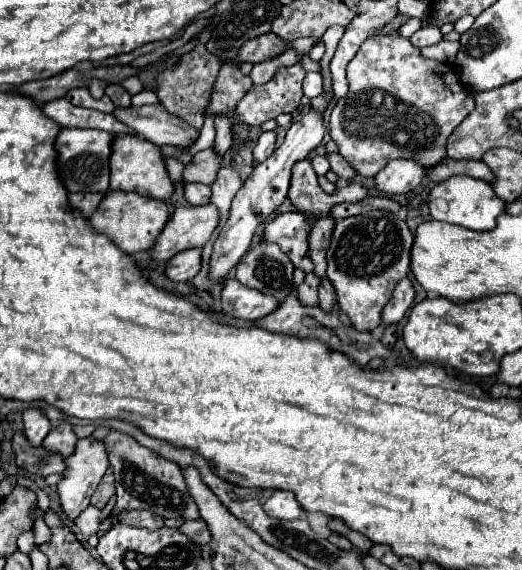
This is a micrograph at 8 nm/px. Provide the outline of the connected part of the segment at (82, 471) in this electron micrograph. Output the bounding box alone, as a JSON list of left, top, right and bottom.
[57,437,109,519]

